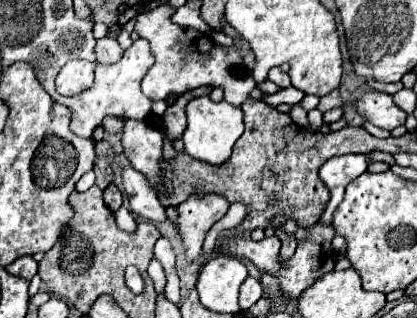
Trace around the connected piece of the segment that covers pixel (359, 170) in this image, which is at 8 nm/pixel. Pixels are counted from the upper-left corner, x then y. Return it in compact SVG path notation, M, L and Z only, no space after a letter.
M340 155L340 157L332 157L328 163L324 163L320 167L320 179L324 181L324 185L330 191L330 201L326 211L320 217L322 225L330 225L332 223L332 215L336 211L336 207L340 205L340 201L344 199L344 189L350 181L354 181L358 175L362 175L368 167L368 161L364 155Z

